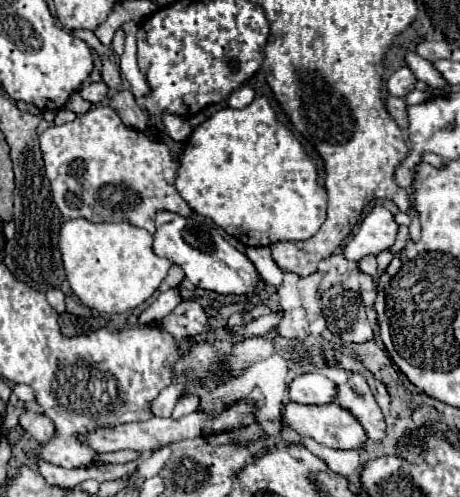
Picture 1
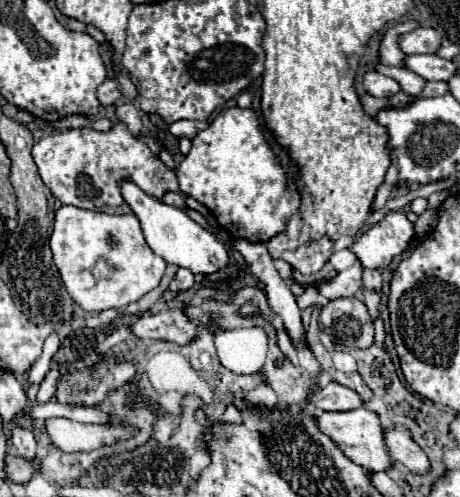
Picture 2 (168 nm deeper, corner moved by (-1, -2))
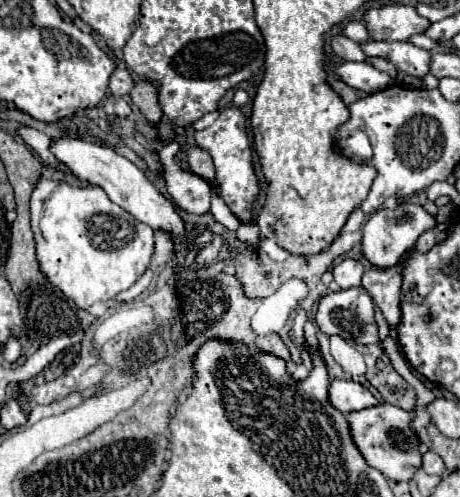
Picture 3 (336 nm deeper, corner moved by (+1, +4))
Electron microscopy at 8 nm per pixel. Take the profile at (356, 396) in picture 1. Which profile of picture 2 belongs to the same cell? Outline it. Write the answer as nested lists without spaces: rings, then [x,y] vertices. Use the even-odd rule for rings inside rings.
[[[386,428],[386,444],[396,462],[404,464],[412,474],[428,474],[430,460],[426,452],[404,430]]]

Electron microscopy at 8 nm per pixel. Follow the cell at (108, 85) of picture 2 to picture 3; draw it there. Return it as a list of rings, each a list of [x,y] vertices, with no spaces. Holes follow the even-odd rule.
[[[116,68],[116,70],[112,72],[110,80],[108,80],[108,90],[110,90],[112,96],[124,96],[124,94],[130,92],[132,84],[134,84],[134,82],[132,82],[128,70],[126,70],[126,68]]]

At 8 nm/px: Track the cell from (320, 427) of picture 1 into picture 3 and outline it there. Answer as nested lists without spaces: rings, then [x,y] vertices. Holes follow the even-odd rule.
[[[378,404],[348,414],[348,426],[352,428],[352,440],[368,466],[380,470],[388,480],[410,480],[422,464],[420,442],[410,428],[414,412],[406,412],[392,404]]]

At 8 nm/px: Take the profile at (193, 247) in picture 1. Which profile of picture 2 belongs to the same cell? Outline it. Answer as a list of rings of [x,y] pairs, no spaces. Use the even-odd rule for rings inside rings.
[[[130,180],[120,182],[120,194],[122,194],[124,202],[132,208],[136,218],[140,220],[144,238],[150,244],[150,248],[158,256],[162,256],[168,264],[188,268],[194,274],[214,274],[216,270],[228,266],[228,252],[226,252],[224,244],[212,232],[204,230],[200,224],[190,220],[184,210],[168,206],[168,204],[148,196],[144,190],[140,190]]]

